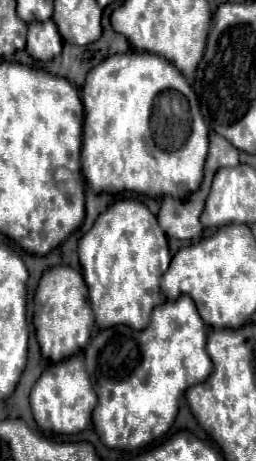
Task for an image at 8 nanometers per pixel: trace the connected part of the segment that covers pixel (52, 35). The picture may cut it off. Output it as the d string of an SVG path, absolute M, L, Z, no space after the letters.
M52 20L28 24L26 52L34 60L42 60L42 62L48 62L62 54L62 38Z

